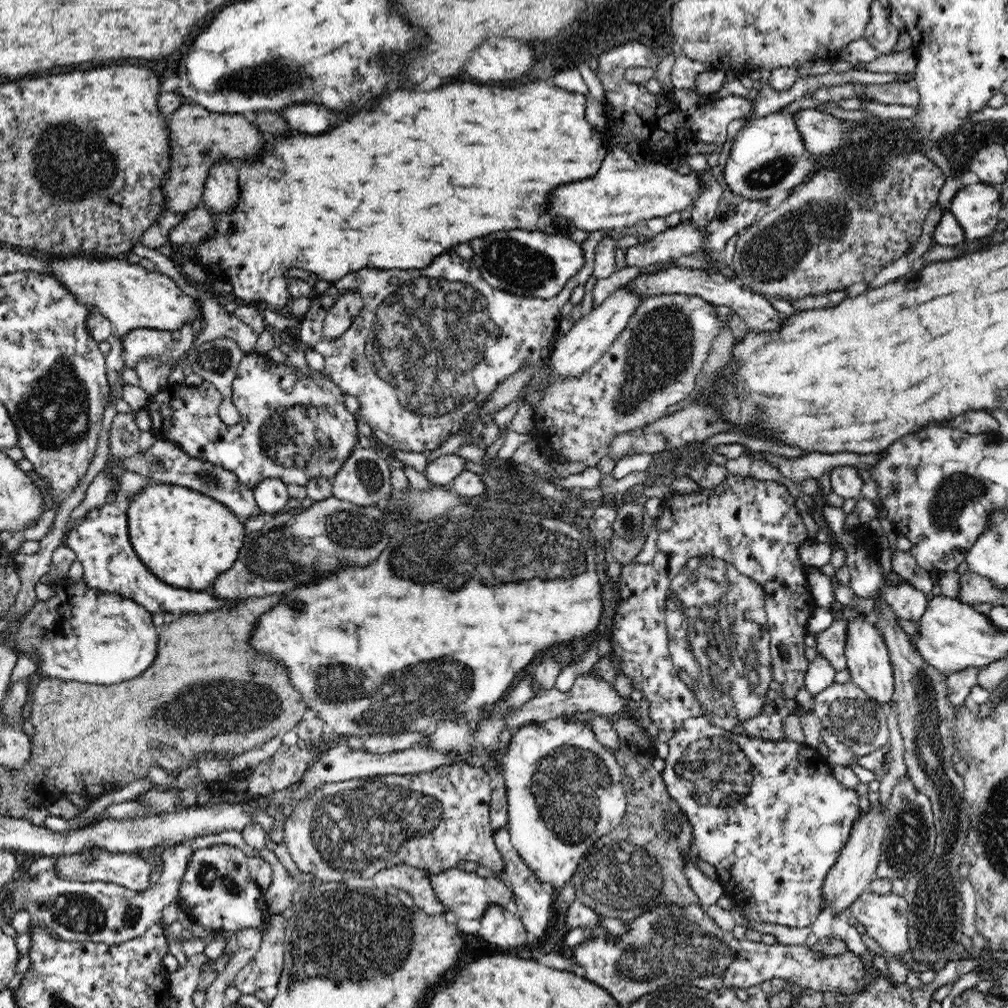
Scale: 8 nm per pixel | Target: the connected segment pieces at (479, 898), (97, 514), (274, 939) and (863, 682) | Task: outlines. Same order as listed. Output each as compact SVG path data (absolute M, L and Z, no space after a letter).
M456 866L429 875L429 881L434 894L444 905L444 913L450 915L452 919L480 920L484 916L484 911L488 910L492 903L515 911L515 902L513 902L515 896L513 896L512 889L508 888L496 876L482 877L476 871L467 872L465 869Z
M110 507L92 509L83 520L64 534L64 544L71 548L77 560L83 565L81 579L92 589L128 597L141 604L148 612L162 614L172 612L176 616L190 613L207 613L216 609L230 608L242 601L240 598L224 600L215 598L204 591L190 591L173 587L152 574L148 567L138 558L129 537L128 519L125 512L112 510Z
M284 912L267 913L264 921L269 927L261 932L260 950L240 969L231 983L242 995L254 995L256 990L276 986L281 977L285 952L284 936L287 935Z
M852 611L852 616L848 616L846 622L845 657L847 658L847 668L851 673L850 680L864 690L870 699L876 700L879 704L894 702L894 670L882 633L878 631L878 627L868 622L866 615L860 614L858 611Z

